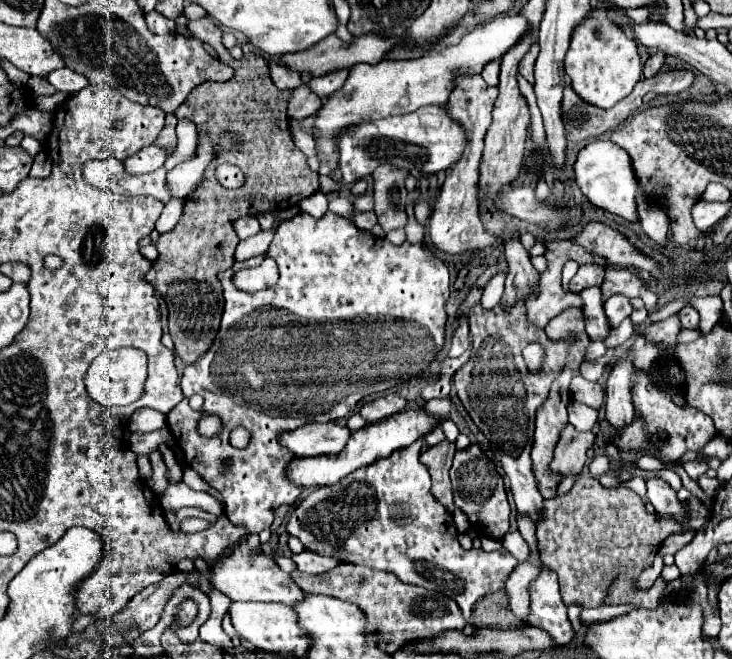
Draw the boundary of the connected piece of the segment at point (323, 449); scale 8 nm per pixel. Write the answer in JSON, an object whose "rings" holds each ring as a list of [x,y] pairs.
{"rings":[[[309,423],[301,429],[281,435],[281,443],[297,457],[337,455],[349,441],[351,431],[339,423]]]}

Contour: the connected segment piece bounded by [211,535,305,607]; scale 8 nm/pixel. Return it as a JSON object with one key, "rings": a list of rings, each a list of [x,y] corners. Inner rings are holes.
{"rings":[[[249,535],[249,541],[237,545],[229,557],[223,557],[211,569],[213,585],[223,591],[231,601],[269,601],[269,603],[283,603],[287,607],[295,607],[305,599],[305,593],[295,585],[289,573],[283,573],[279,565],[269,559],[267,555],[259,553],[259,537]]]}

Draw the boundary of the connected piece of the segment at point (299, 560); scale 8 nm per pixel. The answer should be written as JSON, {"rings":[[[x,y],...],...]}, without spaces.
{"rings":[[[303,551],[299,555],[293,555],[293,561],[297,563],[299,571],[311,573],[311,575],[325,573],[325,571],[333,569],[341,562],[338,557],[321,557],[321,555],[313,553],[313,551]]]}

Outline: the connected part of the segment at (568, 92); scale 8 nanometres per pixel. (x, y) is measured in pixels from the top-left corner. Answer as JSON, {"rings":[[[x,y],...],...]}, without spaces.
{"rings":[[[569,85],[565,87],[565,95],[563,95],[563,121],[565,121],[565,131],[567,131],[567,139],[569,141],[589,141],[591,137],[599,137],[603,133],[607,133],[607,129],[615,129],[619,123],[623,123],[631,111],[637,111],[641,107],[641,99],[643,95],[637,91],[633,91],[629,97],[625,97],[623,101],[619,101],[613,109],[593,109],[593,105],[585,105],[585,101],[581,101],[581,97],[577,97],[577,93],[573,93],[573,89],[569,89]]]}

